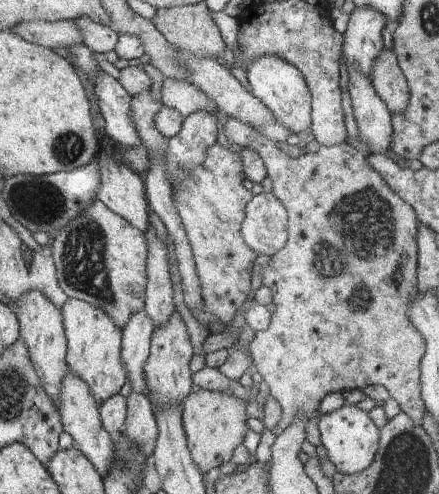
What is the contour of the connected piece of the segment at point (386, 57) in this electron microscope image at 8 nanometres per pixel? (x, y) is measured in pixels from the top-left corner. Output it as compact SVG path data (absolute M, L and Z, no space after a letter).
M382 48L380 56L374 62L371 81L378 96L386 102L391 114L402 114L402 110L406 110L410 89L399 66L395 50Z

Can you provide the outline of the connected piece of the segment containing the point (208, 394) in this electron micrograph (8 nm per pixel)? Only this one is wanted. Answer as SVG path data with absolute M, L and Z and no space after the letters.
M200 389L190 392L183 402L182 422L186 433L188 450L198 464L201 473L208 472L224 462L230 461L234 449L244 442L248 430L248 402L224 394L222 391Z

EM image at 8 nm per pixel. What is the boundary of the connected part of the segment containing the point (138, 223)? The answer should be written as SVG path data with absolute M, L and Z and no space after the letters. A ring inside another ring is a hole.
M101 154L99 163L101 180L96 199L138 230L146 232L150 214L142 176L116 157Z

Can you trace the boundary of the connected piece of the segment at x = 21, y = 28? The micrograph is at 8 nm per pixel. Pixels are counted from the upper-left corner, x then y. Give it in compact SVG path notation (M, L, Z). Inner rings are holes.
M72 19L70 21L22 22L14 26L11 31L30 43L52 50L53 48L69 49L74 44L84 43L84 38Z

